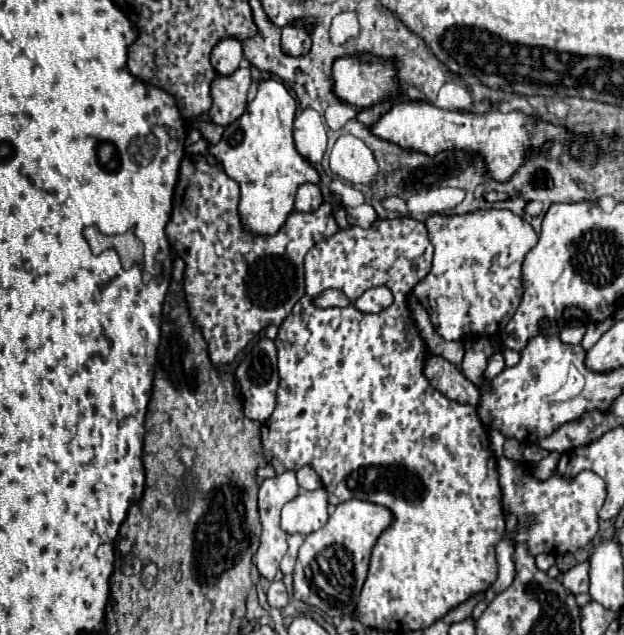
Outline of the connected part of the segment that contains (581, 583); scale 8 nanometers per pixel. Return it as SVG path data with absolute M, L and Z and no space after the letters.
M580 563L572 567L568 573L564 573L562 585L572 591L574 595L578 593L588 593L588 563Z

